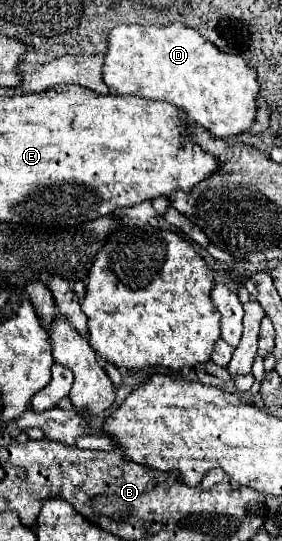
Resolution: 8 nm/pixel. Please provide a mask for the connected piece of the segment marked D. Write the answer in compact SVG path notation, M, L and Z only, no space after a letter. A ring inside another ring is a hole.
M172 23L166 27L156 25L116 25L108 35L108 53L104 55L102 79L110 91L118 95L138 95L146 99L166 101L182 109L190 121L208 129L214 137L228 139L242 131L252 129L258 81L256 71L244 65L238 55L226 55L218 51L210 41L206 41L198 31L184 27L182 23Z

